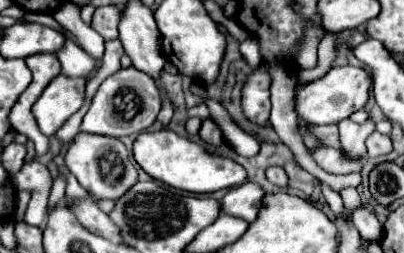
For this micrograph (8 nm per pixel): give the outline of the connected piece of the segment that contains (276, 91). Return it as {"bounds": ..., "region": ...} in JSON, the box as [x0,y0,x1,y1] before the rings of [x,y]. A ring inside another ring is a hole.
{"bounds":[269,67,361,191],"region":[[[273,67],[273,69],[271,69],[271,77],[273,77],[273,85],[271,85],[272,107],[269,120],[275,130],[275,133],[279,135],[279,139],[281,139],[281,141],[291,149],[295,159],[297,159],[297,163],[299,163],[303,169],[311,173],[311,175],[315,175],[317,179],[321,179],[321,181],[329,183],[335,191],[341,191],[343,187],[349,187],[349,185],[357,187],[357,185],[361,183],[361,175],[359,175],[359,173],[351,173],[351,175],[331,175],[331,173],[323,171],[323,169],[315,163],[315,159],[311,157],[301,135],[299,135],[297,113],[295,113],[295,101],[293,101],[293,97],[295,97],[295,81],[297,81],[295,73],[293,73],[293,71],[289,71],[289,69],[285,69],[285,67]]]}

